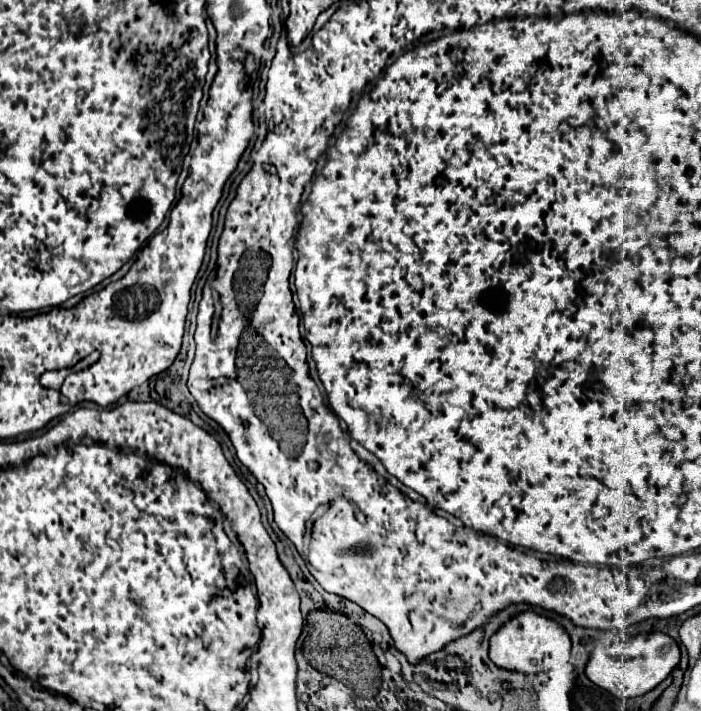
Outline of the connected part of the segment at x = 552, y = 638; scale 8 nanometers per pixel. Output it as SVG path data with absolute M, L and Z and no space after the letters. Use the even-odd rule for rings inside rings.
M531 610L519 613L519 616L503 624L491 636L489 644L491 644L489 658L497 668L521 674L547 672L557 664L565 664L569 662L569 650L571 650L571 640L565 634L565 630L559 624L555 624L555 620L541 618L538 613Z

